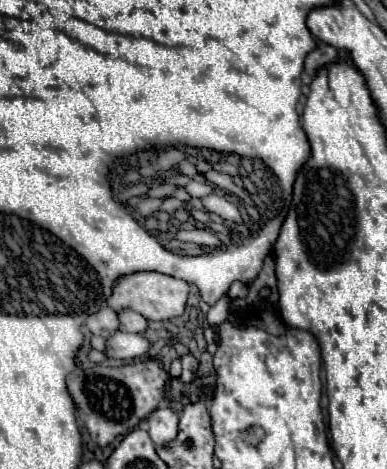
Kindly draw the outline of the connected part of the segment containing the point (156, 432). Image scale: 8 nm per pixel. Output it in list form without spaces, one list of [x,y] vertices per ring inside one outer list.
[[[170,406],[158,408],[148,416],[148,434],[154,444],[158,446],[168,444],[170,440],[176,438],[176,432],[178,432],[178,414]]]

